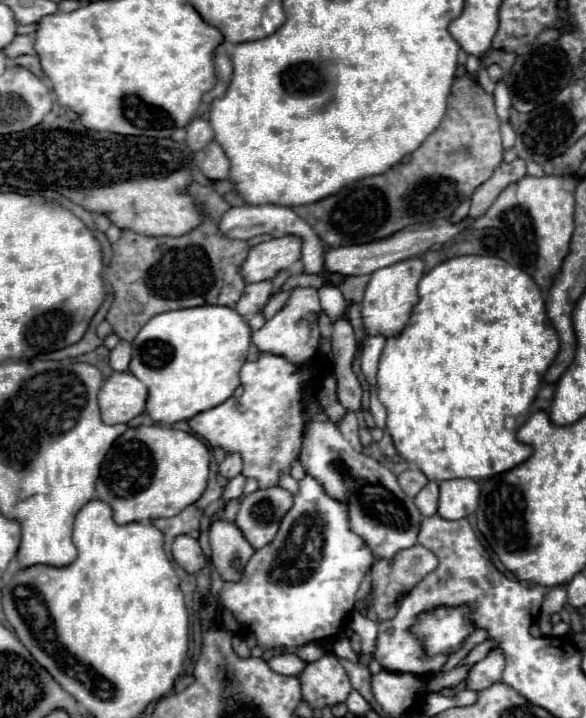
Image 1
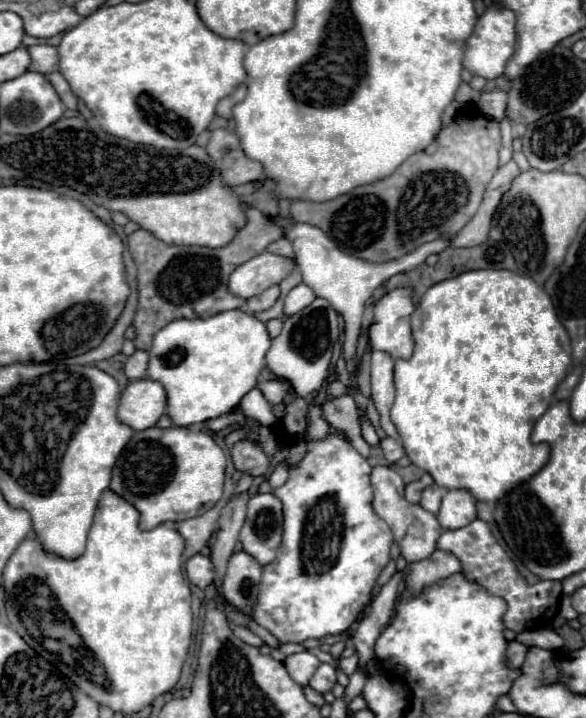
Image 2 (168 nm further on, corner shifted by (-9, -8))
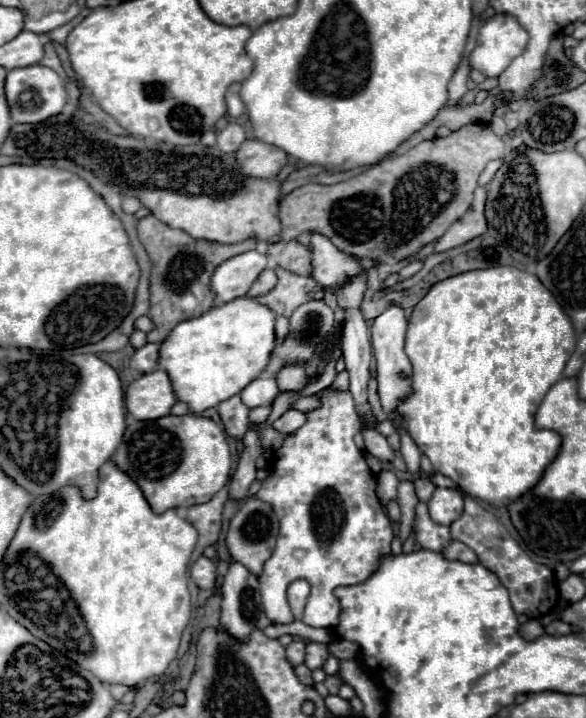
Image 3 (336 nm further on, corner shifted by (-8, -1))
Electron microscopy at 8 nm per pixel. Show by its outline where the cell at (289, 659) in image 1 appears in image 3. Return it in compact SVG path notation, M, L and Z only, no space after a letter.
M300 639L292 641L292 643L286 647L286 659L288 659L294 667L304 661L304 655L306 655L306 643L300 641Z

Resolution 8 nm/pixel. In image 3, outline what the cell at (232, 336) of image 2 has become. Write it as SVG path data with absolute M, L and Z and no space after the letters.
M238 297L230 303L212 307L198 319L188 319L178 323L178 327L174 327L174 331L166 337L166 341L160 347L158 365L170 375L178 401L188 403L192 413L202 413L204 409L216 407L218 403L238 395L248 383L258 379L264 367L268 365L274 347L276 347L274 313L266 305L258 303L256 299Z

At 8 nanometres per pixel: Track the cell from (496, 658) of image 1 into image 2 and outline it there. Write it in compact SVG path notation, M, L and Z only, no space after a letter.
M509 642L507 646L507 656L505 656L505 664L513 670L521 668L523 660L525 660L525 652L527 652L527 646L519 644L519 642Z

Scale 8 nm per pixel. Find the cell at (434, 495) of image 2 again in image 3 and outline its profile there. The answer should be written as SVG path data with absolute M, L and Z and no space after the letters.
M416 479L416 481L414 481L414 489L416 489L416 495L418 495L418 499L426 503L426 501L430 499L430 495L434 493L436 485L434 485L430 479Z

